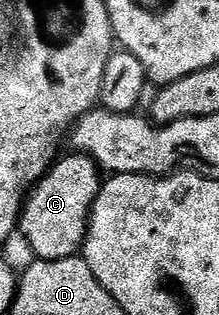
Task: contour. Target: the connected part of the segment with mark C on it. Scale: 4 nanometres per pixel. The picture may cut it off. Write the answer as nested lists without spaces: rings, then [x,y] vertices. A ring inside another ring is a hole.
[[[67,153],[62,159],[63,156],[52,163],[51,170],[43,176],[43,180],[31,188],[31,194],[23,205],[23,214],[19,216],[18,230],[21,235],[23,231],[35,259],[69,259],[82,248],[87,237],[87,220],[91,218],[91,207],[101,186],[100,169],[90,157]]]

